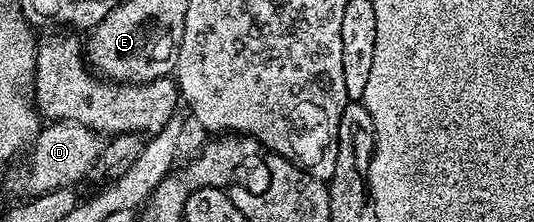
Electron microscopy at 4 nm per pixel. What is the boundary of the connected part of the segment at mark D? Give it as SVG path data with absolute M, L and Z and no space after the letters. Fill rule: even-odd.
M55 120L46 123L28 149L29 161L17 180L17 188L26 192L25 196L29 198L42 196L56 188L73 188L92 173L93 164L101 157L102 147L102 137L79 122Z

